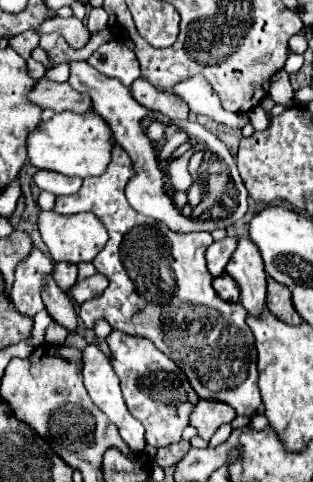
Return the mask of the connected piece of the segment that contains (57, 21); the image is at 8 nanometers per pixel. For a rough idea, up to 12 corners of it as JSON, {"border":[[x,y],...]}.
{"border":[[48,18],[38,32],[58,32],[72,48],[84,48],[90,30],[78,18]]}

